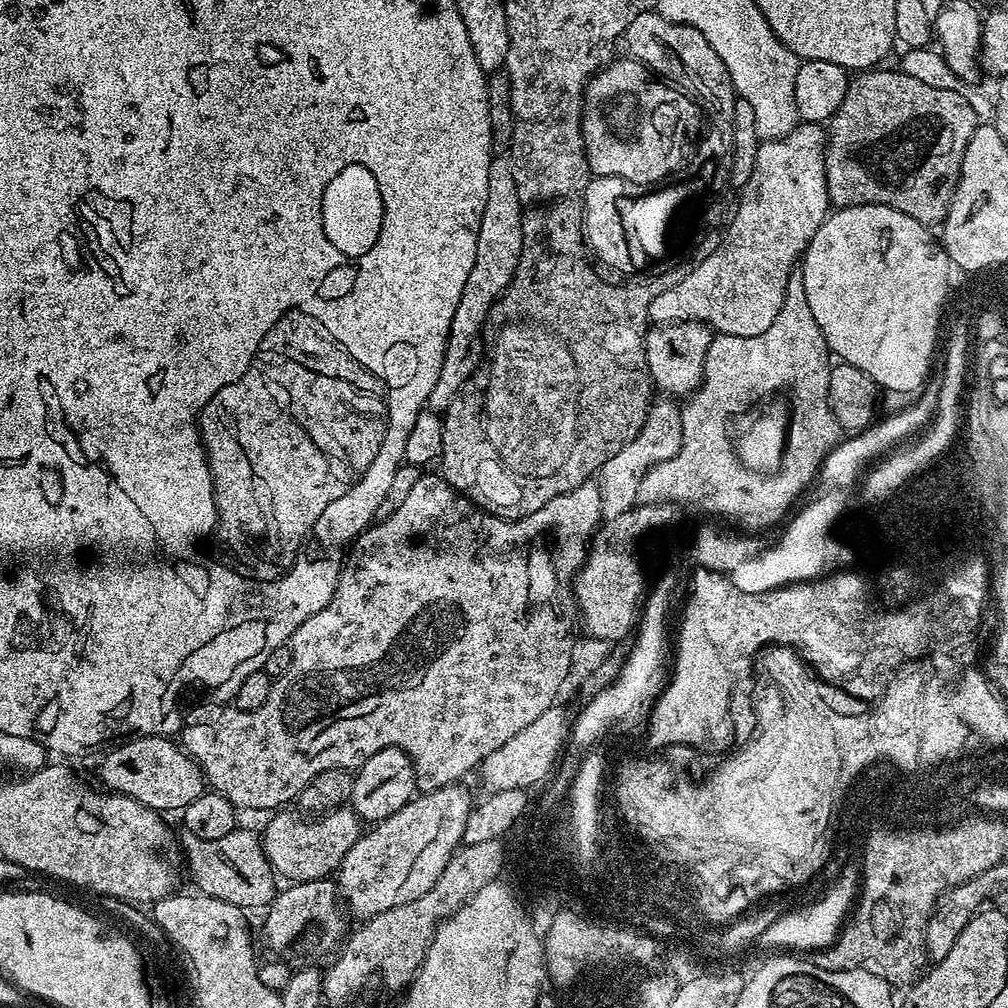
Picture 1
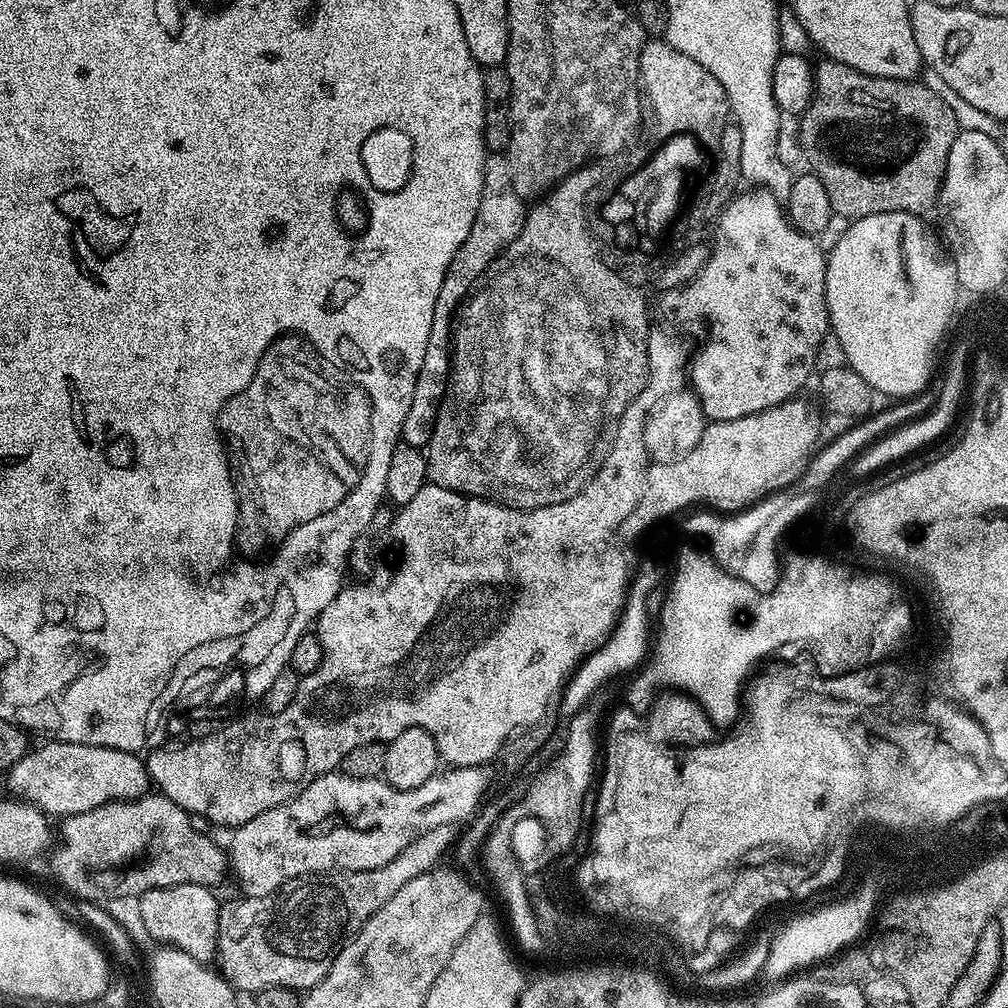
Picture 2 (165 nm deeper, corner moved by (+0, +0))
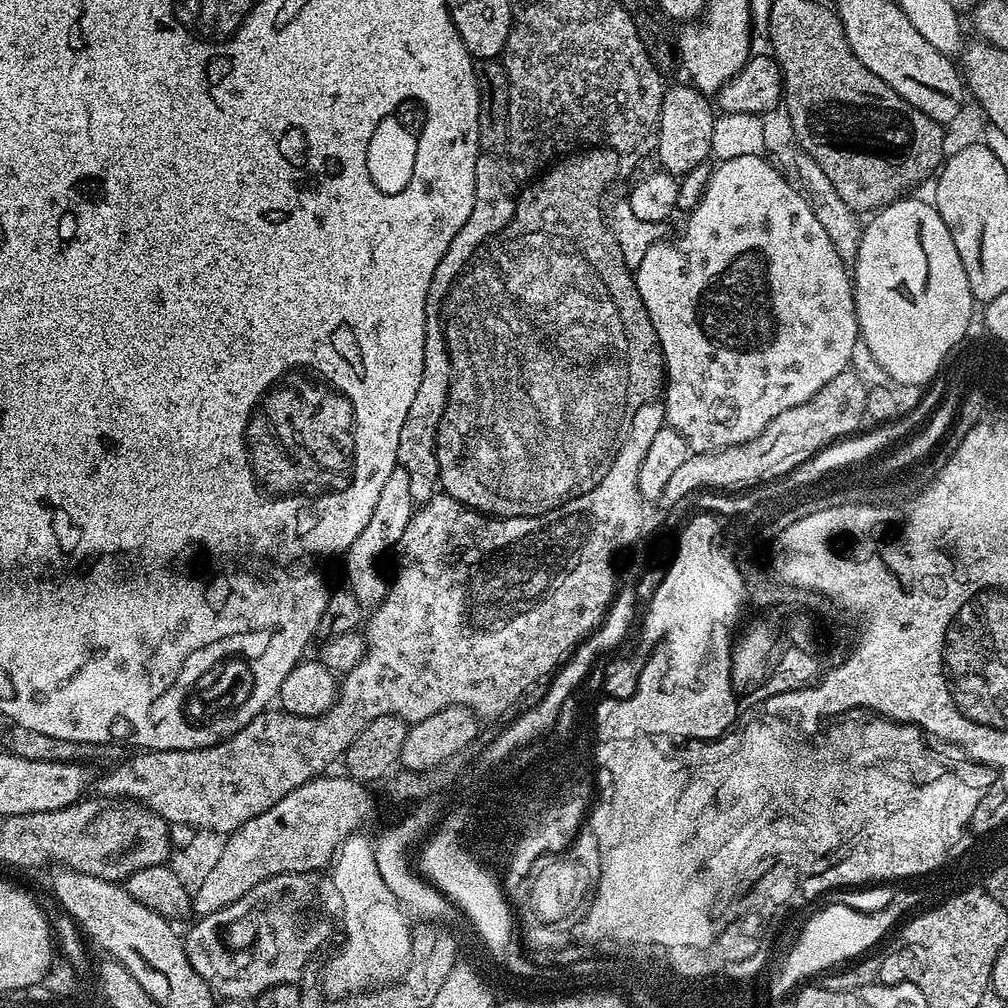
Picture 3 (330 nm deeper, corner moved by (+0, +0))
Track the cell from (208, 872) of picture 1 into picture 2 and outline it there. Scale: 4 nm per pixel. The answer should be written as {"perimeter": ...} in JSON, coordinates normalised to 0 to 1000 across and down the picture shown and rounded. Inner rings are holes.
{"perimeter":[[[158,788],[138,790],[135,794],[110,794],[93,804],[78,806],[76,810],[64,810],[59,817],[58,832],[47,853],[57,875],[64,881],[63,884],[76,893],[103,895],[106,889],[138,891],[145,883],[182,877],[210,881],[220,876],[222,868],[225,870],[228,865],[223,842],[218,842],[209,833],[209,828],[188,819],[188,809],[181,804],[181,800]]]}

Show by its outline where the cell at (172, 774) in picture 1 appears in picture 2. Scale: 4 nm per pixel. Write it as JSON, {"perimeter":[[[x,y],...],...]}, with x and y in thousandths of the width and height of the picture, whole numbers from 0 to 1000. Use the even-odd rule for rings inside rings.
{"perimeter":[[[64,734],[44,737],[48,738],[29,744],[8,763],[6,771],[13,791],[32,798],[49,811],[76,810],[78,806],[93,804],[110,794],[135,794],[148,789],[147,759],[134,746],[70,738]]]}

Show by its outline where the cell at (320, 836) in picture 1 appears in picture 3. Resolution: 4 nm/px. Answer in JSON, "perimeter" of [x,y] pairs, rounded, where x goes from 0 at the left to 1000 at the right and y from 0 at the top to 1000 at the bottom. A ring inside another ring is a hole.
{"perimeter":[[[316,770],[306,774],[295,784],[284,788],[283,792],[278,793],[268,804],[248,813],[225,830],[218,852],[191,888],[190,903],[193,908],[199,910],[214,906],[223,899],[230,898],[236,891],[242,890],[256,876],[276,867],[316,864],[324,854],[326,856],[332,850],[343,830],[356,824],[360,820],[358,818],[368,812],[371,794],[358,775],[345,770],[323,771]]]}

